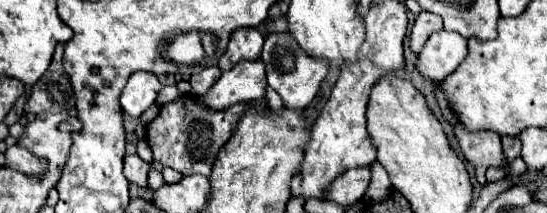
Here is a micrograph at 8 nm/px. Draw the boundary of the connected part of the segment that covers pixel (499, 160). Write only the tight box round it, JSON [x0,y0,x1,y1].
[437,90,509,168]

